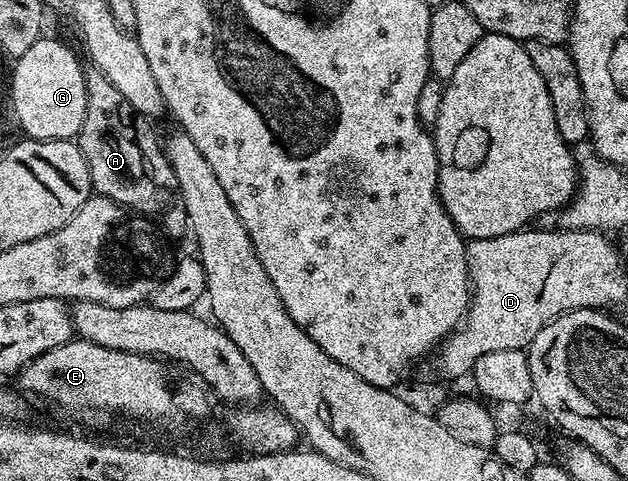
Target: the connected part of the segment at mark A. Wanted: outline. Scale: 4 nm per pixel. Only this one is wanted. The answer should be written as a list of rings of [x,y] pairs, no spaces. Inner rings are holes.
[[[92,68],[87,71],[86,77],[88,80],[86,116],[82,120],[78,145],[90,168],[93,191],[101,198],[109,198],[120,206],[125,206],[134,214],[142,214],[145,218],[151,218],[169,239],[176,240],[183,230],[185,233],[189,229],[188,217],[178,188],[178,180],[174,176],[174,168],[168,162],[168,157],[164,155],[161,139],[156,139],[156,134],[152,131],[153,123],[134,108],[130,108],[122,92],[118,92],[118,88],[114,88],[114,84],[110,84],[110,80],[102,76],[102,72]]]

